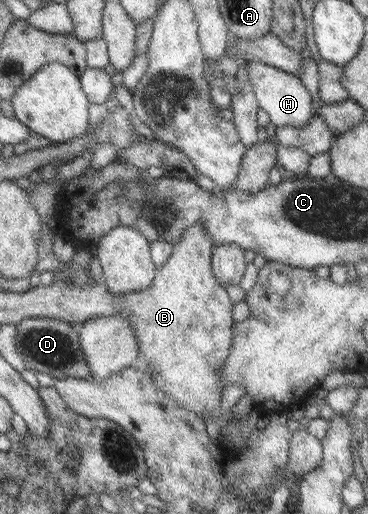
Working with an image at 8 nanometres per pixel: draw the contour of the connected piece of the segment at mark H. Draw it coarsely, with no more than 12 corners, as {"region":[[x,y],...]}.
{"region":[[245,62],[258,109],[271,125],[304,127],[313,117],[301,79]]}

